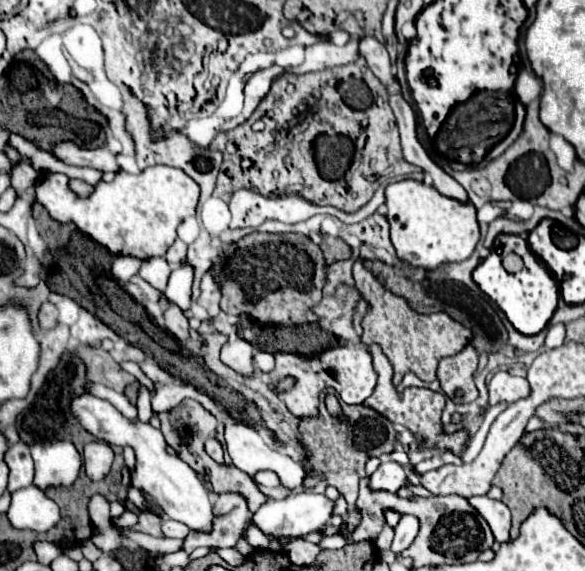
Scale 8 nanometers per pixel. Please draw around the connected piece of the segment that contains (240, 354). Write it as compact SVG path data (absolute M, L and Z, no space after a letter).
M238 339L234 343L226 343L222 347L222 361L232 367L234 371L238 371L240 375L250 377L252 375L252 363L254 363L254 353L252 353L252 345L244 339Z

